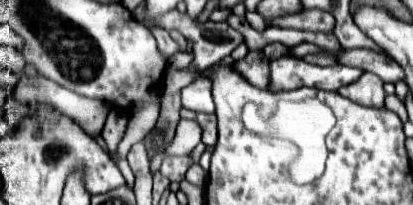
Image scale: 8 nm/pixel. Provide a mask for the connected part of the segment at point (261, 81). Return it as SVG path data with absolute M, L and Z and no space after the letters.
M248 52L246 58L234 62L234 68L254 86L268 88L268 58L262 52Z

